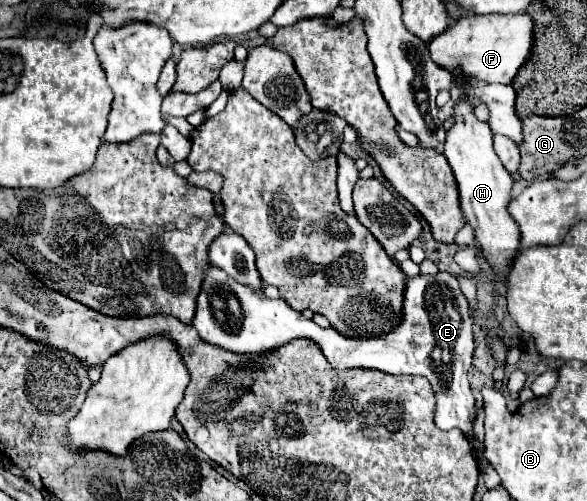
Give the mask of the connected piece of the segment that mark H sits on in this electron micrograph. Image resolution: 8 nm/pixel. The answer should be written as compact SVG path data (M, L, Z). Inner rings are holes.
M462 97L454 105L454 123L446 131L444 141L444 155L456 175L458 191L460 191L460 207L466 217L466 221L474 229L474 239L480 243L484 251L484 259L488 265L498 271L498 275L508 275L510 263L514 261L514 255L518 255L520 247L520 231L514 219L510 219L510 213L506 211L510 203L510 189L512 189L512 177L500 163L498 155L492 149L492 131L486 121L478 121L474 115L474 103L470 103L466 97Z

